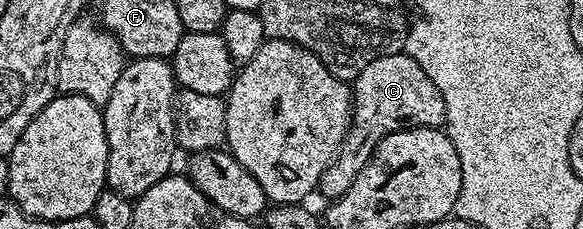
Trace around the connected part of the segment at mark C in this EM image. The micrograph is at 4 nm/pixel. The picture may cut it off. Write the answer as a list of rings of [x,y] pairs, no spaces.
[[[404,51],[396,55],[384,55],[380,59],[372,59],[364,71],[352,83],[352,116],[350,130],[342,141],[333,162],[322,172],[318,180],[320,193],[326,199],[344,195],[348,187],[352,187],[352,179],[369,161],[378,142],[397,129],[411,127],[442,127],[446,123],[446,108],[440,91],[436,91],[436,83],[424,75],[424,67],[416,63]]]

